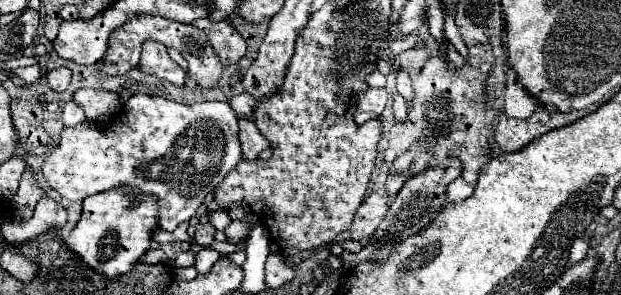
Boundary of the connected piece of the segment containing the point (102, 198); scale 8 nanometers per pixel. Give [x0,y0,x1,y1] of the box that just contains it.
[65,189,157,277]

